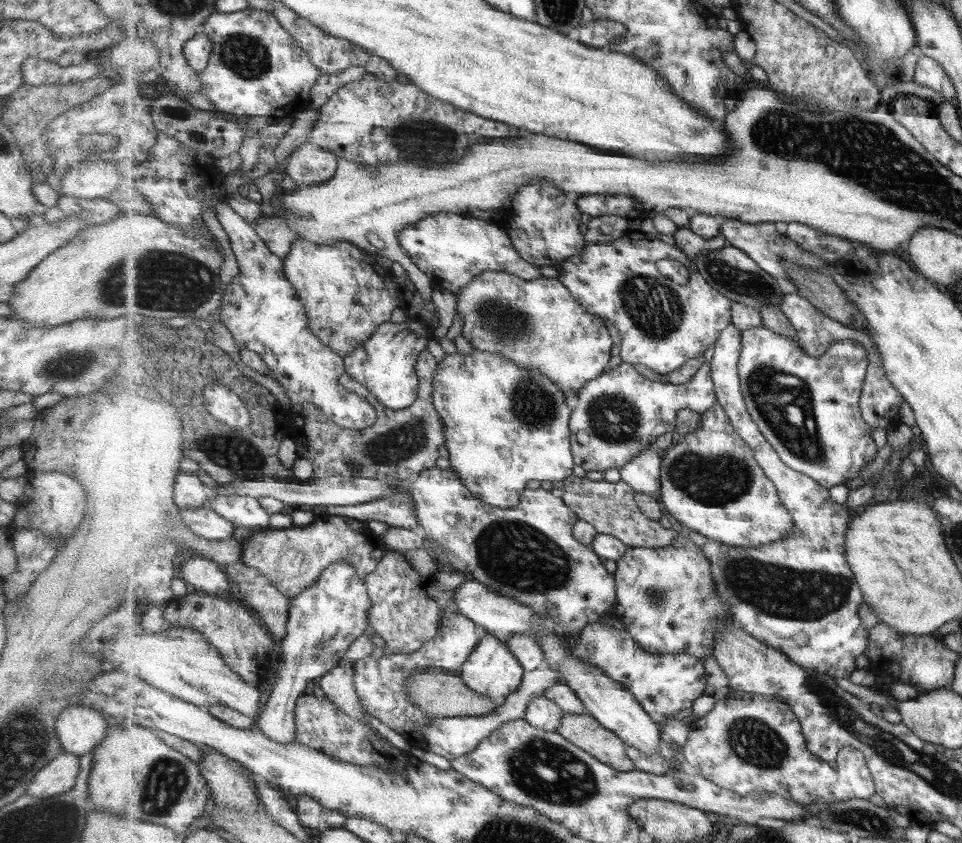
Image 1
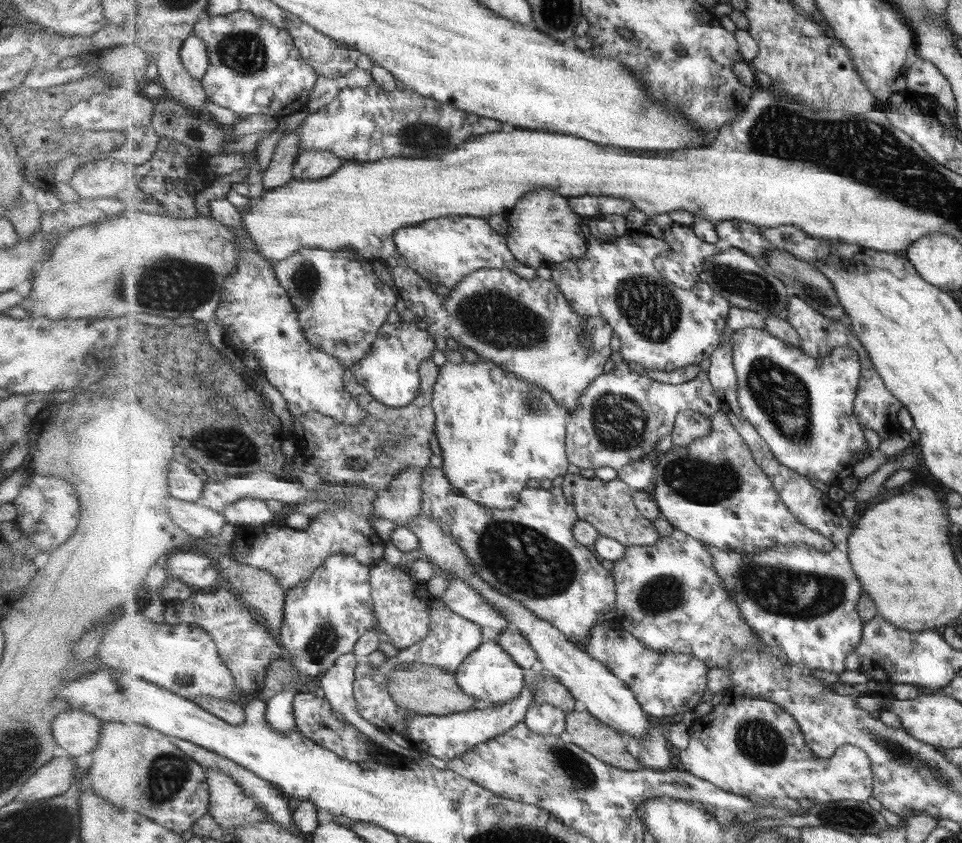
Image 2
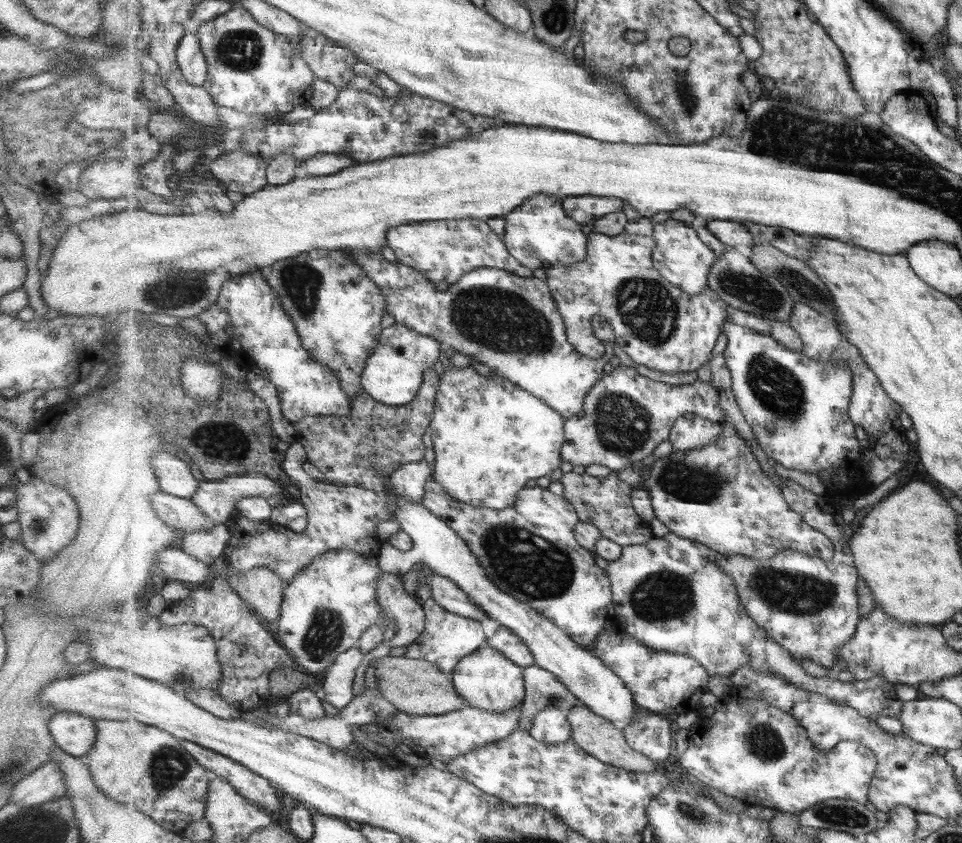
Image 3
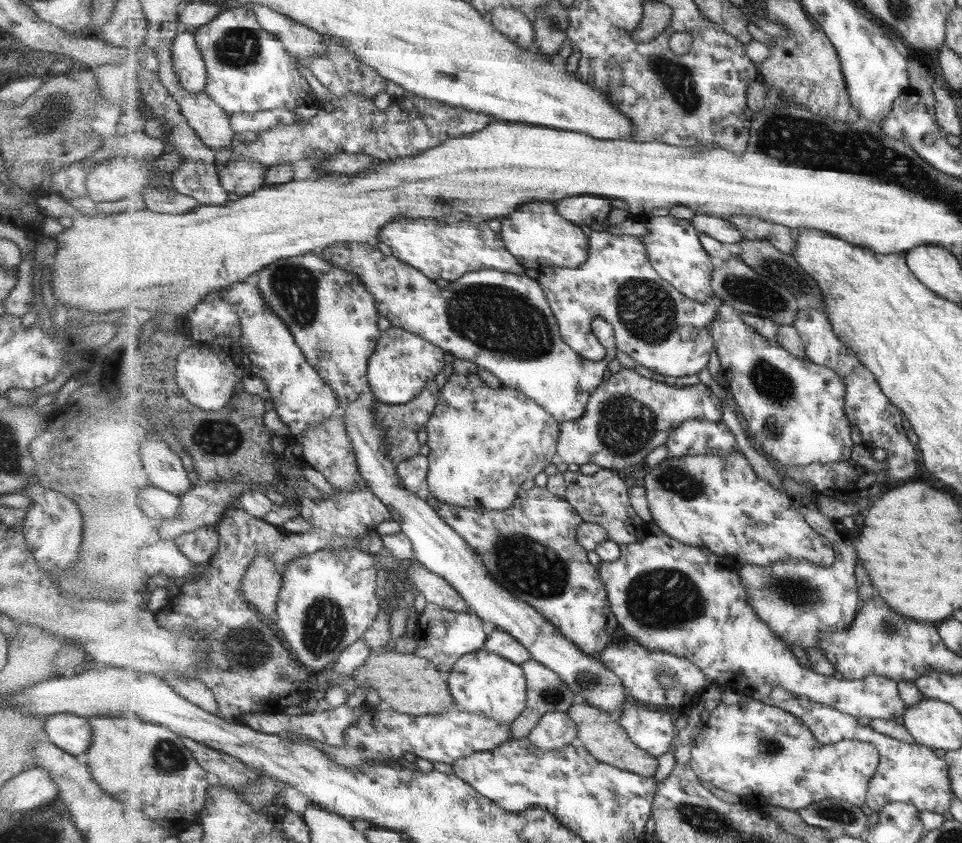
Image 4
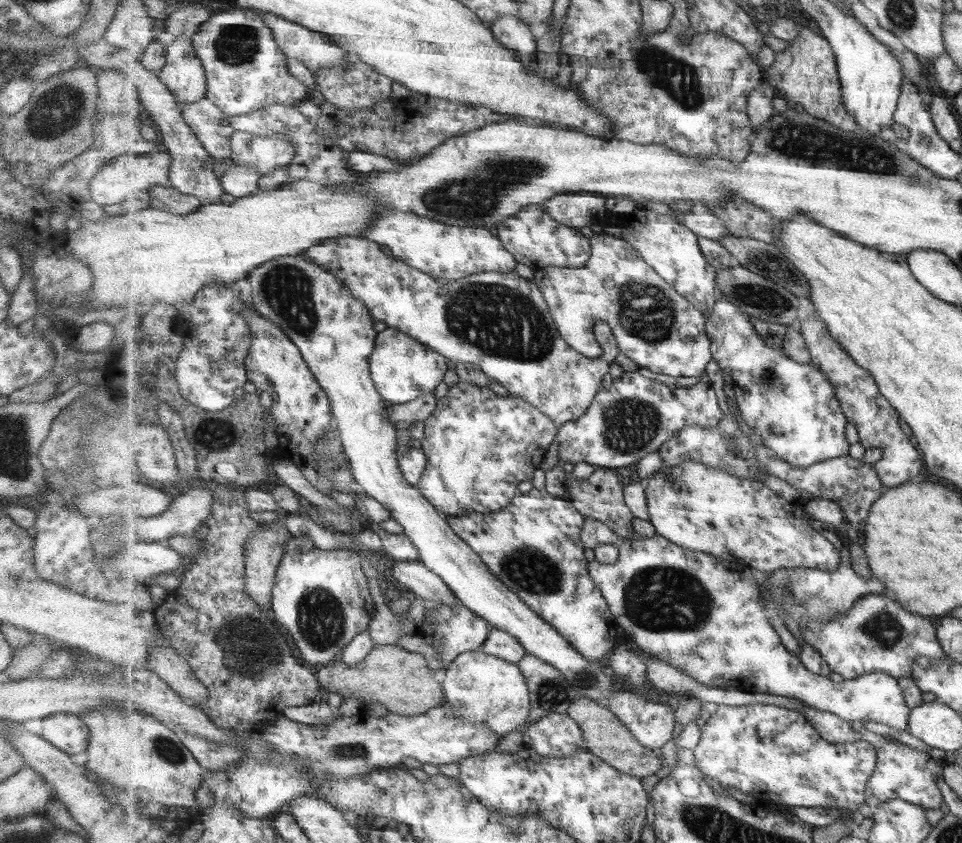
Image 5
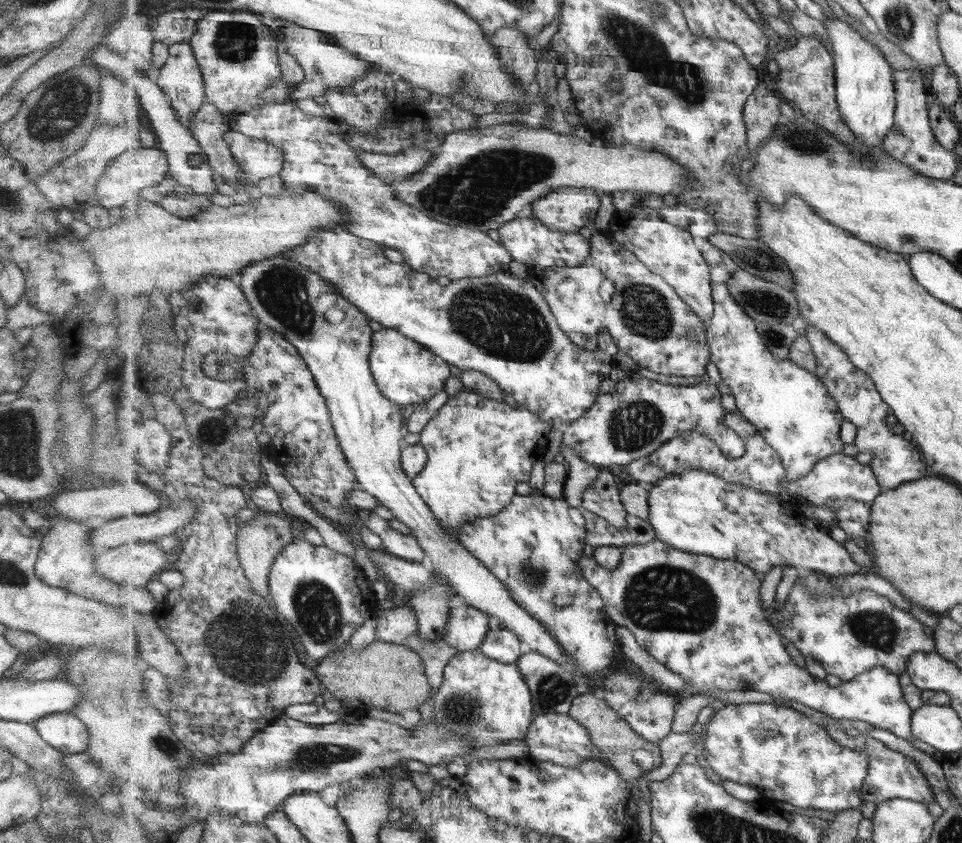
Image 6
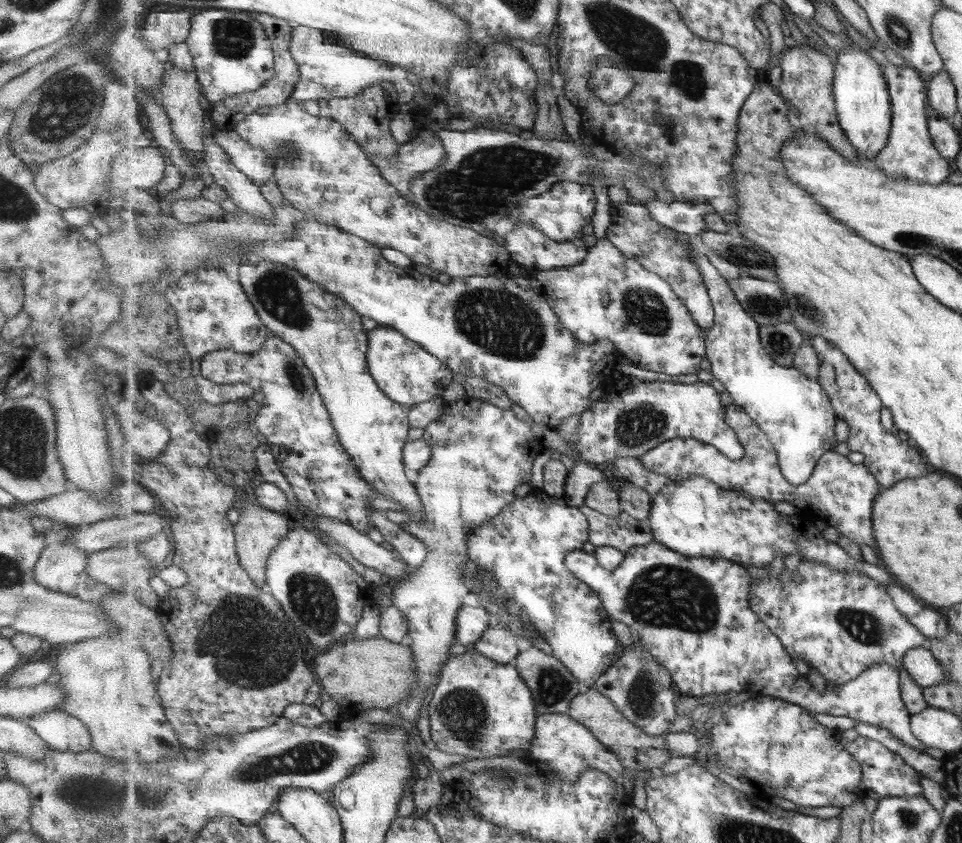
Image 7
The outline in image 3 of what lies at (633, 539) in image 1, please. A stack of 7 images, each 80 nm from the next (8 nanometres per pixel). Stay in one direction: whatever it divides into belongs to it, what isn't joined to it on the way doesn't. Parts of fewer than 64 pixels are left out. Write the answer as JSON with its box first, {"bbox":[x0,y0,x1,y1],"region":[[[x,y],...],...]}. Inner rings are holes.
{"bbox":[560,469,655,546],"region":[[[577,469],[566,472],[560,481],[566,488],[564,497],[574,504],[574,508],[583,522],[590,522],[602,529],[602,536],[610,538],[623,546],[645,544],[655,538],[649,528],[649,522],[639,517],[632,501],[633,489],[617,472],[611,472],[605,477],[595,477],[591,474],[579,474]]]}

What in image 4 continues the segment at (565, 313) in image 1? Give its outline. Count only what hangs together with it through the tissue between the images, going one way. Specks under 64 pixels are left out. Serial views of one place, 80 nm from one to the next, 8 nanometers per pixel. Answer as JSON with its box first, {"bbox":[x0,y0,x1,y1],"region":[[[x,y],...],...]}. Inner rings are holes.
{"bbox":[320,242,619,423],"region":[[[343,242],[343,244],[335,244],[333,248],[325,248],[320,253],[323,256],[323,260],[335,265],[335,267],[341,267],[341,269],[351,272],[366,286],[366,289],[373,295],[375,303],[377,303],[377,309],[379,309],[379,316],[387,318],[390,321],[391,326],[401,327],[407,329],[409,332],[417,333],[422,336],[427,342],[432,342],[435,346],[439,346],[445,352],[449,352],[453,358],[466,358],[477,366],[486,369],[489,373],[492,373],[499,382],[509,388],[516,388],[517,390],[525,393],[534,400],[537,404],[540,404],[547,412],[550,412],[560,423],[567,422],[568,420],[577,420],[586,414],[586,408],[588,402],[590,402],[591,395],[594,394],[600,386],[602,386],[605,378],[605,372],[609,368],[609,362],[617,358],[617,352],[619,352],[616,345],[616,338],[614,333],[614,326],[607,322],[604,318],[596,318],[592,323],[594,333],[598,336],[598,339],[605,344],[607,355],[603,360],[594,361],[589,360],[587,357],[581,356],[570,344],[567,344],[566,340],[563,340],[562,333],[560,332],[560,326],[557,317],[553,313],[549,301],[547,301],[547,293],[544,288],[541,288],[541,284],[536,279],[529,278],[529,276],[521,274],[512,274],[507,272],[500,272],[499,270],[483,270],[476,272],[469,272],[463,276],[462,279],[457,281],[451,281],[446,287],[437,286],[435,280],[431,280],[425,273],[420,272],[417,268],[405,264],[397,258],[395,255],[385,256],[379,248],[371,246],[371,244],[355,244],[355,242]]]}

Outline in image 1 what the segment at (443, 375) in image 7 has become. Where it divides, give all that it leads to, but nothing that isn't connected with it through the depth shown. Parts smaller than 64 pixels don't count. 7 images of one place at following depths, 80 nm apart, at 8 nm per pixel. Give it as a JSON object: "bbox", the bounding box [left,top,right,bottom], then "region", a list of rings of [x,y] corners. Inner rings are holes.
{"bbox":[344,320,431,411],"region":[[[405,320],[402,323],[386,322],[381,324],[375,334],[351,354],[344,357],[346,372],[359,383],[364,384],[389,410],[402,411],[409,408],[418,399],[419,376],[415,372],[418,358],[427,350],[431,334],[423,331],[414,320]]]}

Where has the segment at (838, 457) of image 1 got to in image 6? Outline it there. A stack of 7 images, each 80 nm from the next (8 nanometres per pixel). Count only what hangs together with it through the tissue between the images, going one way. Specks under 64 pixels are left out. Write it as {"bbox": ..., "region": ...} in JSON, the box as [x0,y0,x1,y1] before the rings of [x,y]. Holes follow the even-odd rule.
{"bbox":[706,283,846,480],"region":[[[725,283],[712,285],[714,316],[706,323],[711,361],[718,368],[723,382],[731,386],[731,394],[737,398],[739,410],[779,453],[783,466],[787,469],[788,478],[790,480],[803,478],[824,458],[843,452],[843,442],[839,434],[841,434],[841,422],[846,418],[840,412],[837,401],[828,392],[826,384],[822,383],[817,374],[813,375],[790,358],[783,360],[775,356],[762,339],[757,328],[758,322],[735,301],[728,286]]]}

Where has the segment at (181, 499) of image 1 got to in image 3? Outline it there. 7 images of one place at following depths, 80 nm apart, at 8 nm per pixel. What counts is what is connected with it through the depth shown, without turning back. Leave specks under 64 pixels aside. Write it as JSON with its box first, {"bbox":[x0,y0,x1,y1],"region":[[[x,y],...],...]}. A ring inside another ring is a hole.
{"bbox":[154,449,200,499],"region":[[[166,449],[159,451],[154,457],[154,469],[163,491],[186,499],[190,499],[198,491],[200,481],[193,476],[188,462],[180,460]]]}

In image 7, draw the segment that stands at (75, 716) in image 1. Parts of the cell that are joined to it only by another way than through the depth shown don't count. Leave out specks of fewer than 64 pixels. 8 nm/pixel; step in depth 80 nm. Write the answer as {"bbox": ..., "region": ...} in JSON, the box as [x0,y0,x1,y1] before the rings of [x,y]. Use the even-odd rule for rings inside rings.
{"bbox":[27,709,90,753],"region":[[[49,709],[29,717],[27,725],[47,749],[65,753],[89,751],[90,738],[85,726],[65,712]]]}

